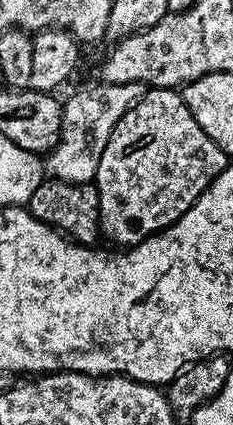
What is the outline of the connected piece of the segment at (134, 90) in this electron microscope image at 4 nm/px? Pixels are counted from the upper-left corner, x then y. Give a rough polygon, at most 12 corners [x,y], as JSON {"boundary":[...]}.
{"boundary":[[142,82],[87,86],[63,102],[51,178],[91,182]]}

